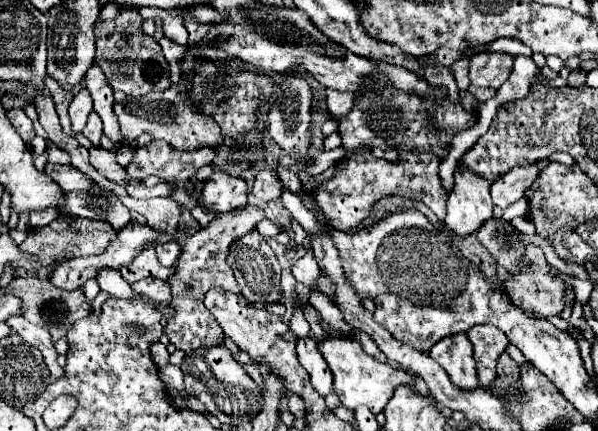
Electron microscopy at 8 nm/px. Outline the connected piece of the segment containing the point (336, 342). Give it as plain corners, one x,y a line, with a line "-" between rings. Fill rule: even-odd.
329,334
321,342
317,342
317,348
323,354
325,362
329,364
329,368
335,376
337,396
339,396
341,404
351,410
355,410
359,404
365,404
373,414
379,414
379,412
383,412
385,404
391,400
391,396
399,384
407,384
413,388
413,376
409,372
405,372
403,368
391,366
391,364
383,364
383,362
375,360
373,356
365,354
363,346
357,340

